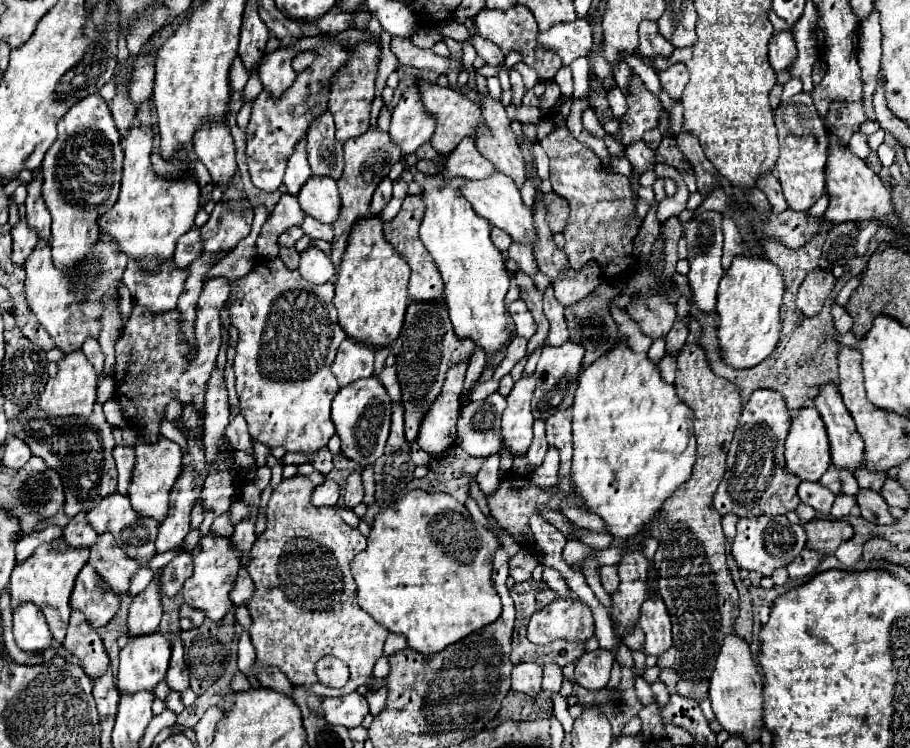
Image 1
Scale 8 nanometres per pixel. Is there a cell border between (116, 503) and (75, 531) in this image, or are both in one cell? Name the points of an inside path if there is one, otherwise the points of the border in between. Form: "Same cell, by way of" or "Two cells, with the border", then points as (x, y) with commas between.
Two cells, with the border (87, 511), (87, 523), (90, 523), (90, 526), (94, 528), (94, 530), (99, 535)

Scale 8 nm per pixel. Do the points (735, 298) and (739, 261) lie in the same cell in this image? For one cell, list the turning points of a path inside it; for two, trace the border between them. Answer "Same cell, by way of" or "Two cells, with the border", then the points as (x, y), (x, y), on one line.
Same cell, by way of (749, 277)

